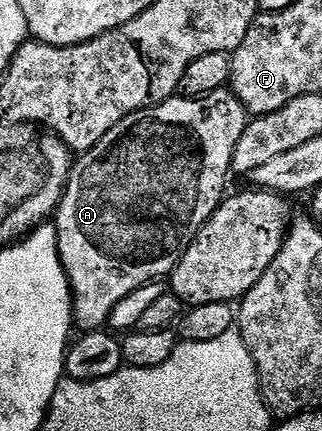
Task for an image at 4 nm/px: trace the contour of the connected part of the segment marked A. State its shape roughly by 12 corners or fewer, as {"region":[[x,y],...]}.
{"region":[[229,88],[128,115],[56,214],[75,326],[169,278],[224,200]]}

